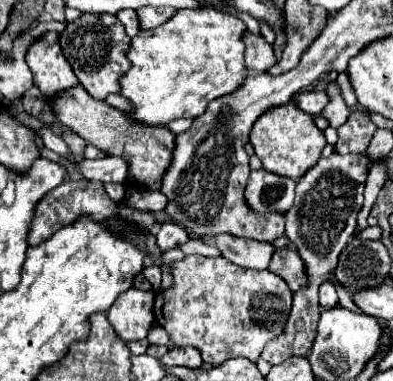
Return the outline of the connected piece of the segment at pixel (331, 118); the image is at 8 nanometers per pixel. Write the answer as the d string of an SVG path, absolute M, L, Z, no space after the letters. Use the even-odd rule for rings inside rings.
M330 83L326 91L330 93L330 105L322 111L322 117L328 119L330 127L340 127L346 121L346 117L350 115L350 109L346 107L346 103L342 101L342 95L338 93L338 85Z

